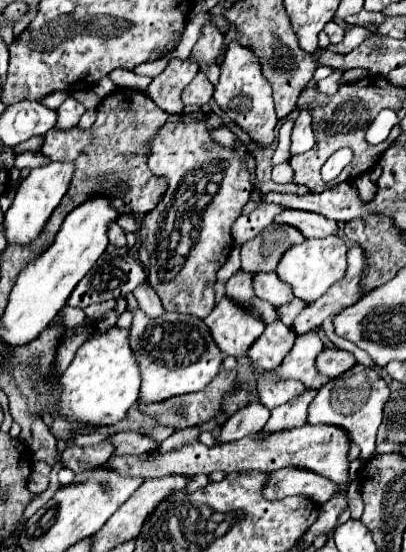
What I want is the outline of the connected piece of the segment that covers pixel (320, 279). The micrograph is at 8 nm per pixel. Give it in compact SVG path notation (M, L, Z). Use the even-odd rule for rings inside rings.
M340 235L322 237L322 239L306 239L300 245L292 245L288 253L280 259L280 265L276 267L276 275L292 287L292 295L302 301L316 301L322 293L328 291L328 287L344 277L346 271L346 243Z

